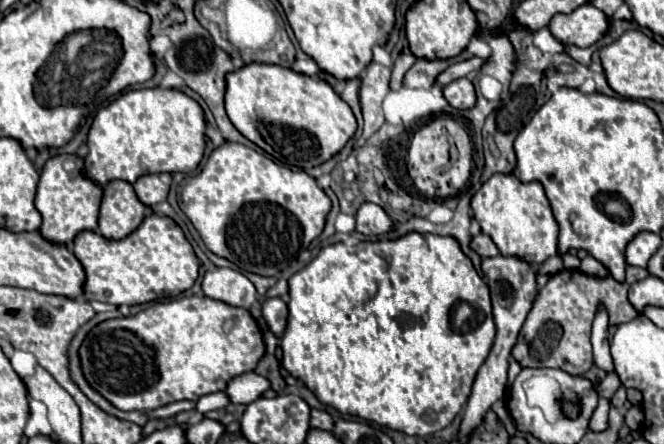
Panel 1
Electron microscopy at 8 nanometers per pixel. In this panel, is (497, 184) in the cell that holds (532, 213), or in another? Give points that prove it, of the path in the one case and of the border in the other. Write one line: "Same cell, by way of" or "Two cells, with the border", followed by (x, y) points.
Same cell, by way of (531, 212)

